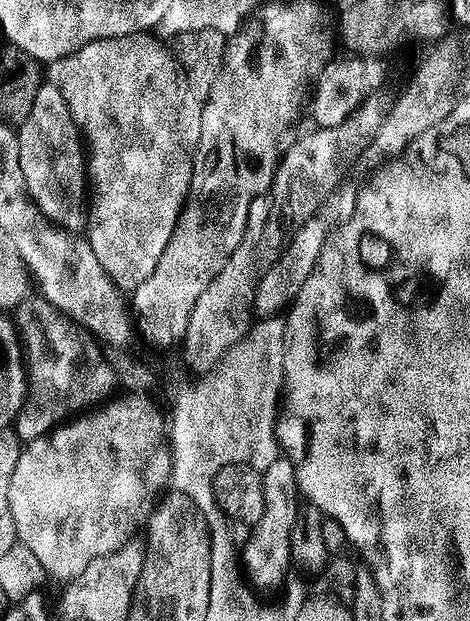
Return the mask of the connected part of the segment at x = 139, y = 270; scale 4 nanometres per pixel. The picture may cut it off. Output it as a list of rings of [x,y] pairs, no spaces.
[[[136,32],[130,36],[120,36],[119,38],[103,38],[95,42],[87,42],[78,52],[52,61],[47,68],[48,79],[56,83],[57,89],[61,91],[65,101],[69,103],[73,120],[87,145],[89,155],[87,180],[91,185],[91,199],[87,204],[87,239],[89,245],[91,250],[95,250],[95,258],[99,258],[99,266],[103,266],[103,270],[107,270],[111,282],[115,282],[115,286],[122,290],[131,290],[135,286],[139,286],[139,282],[143,282],[151,274],[151,270],[155,270],[155,262],[159,262],[159,254],[166,248],[167,238],[171,238],[179,214],[185,207],[185,196],[189,192],[189,183],[193,173],[194,153],[191,151],[190,145],[189,148],[185,145],[184,132],[185,128],[193,130],[198,127],[199,104],[198,101],[193,101],[194,93],[191,91],[189,81],[185,78],[185,73],[181,70],[181,65],[177,62],[176,55],[170,49],[168,52],[160,43],[164,44],[156,35],[149,32]]]

